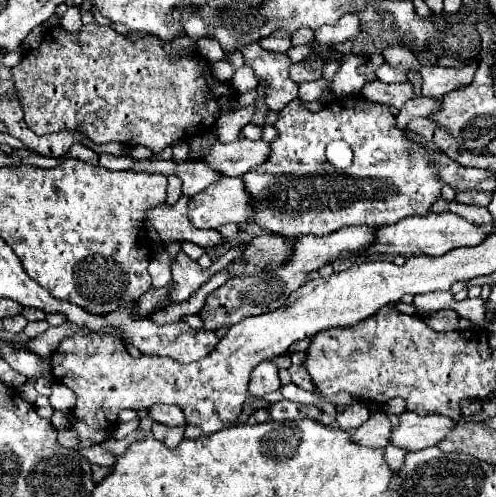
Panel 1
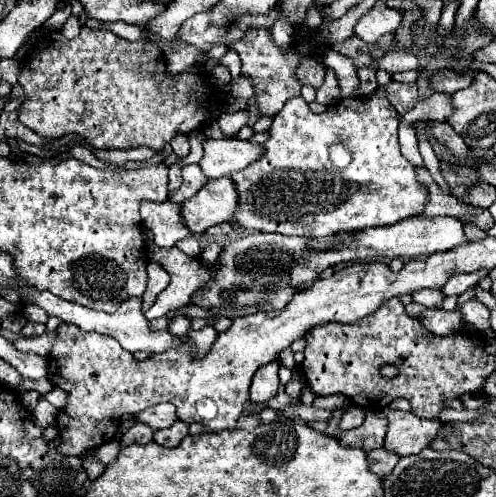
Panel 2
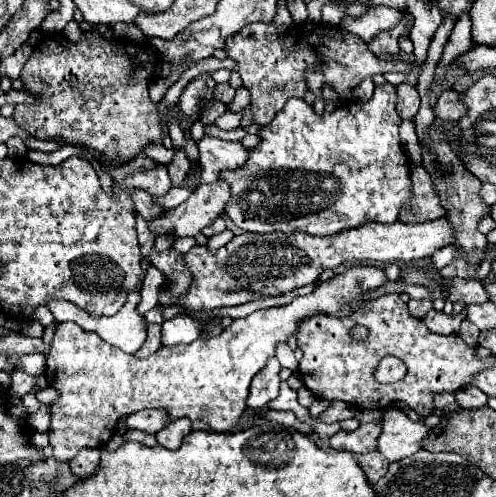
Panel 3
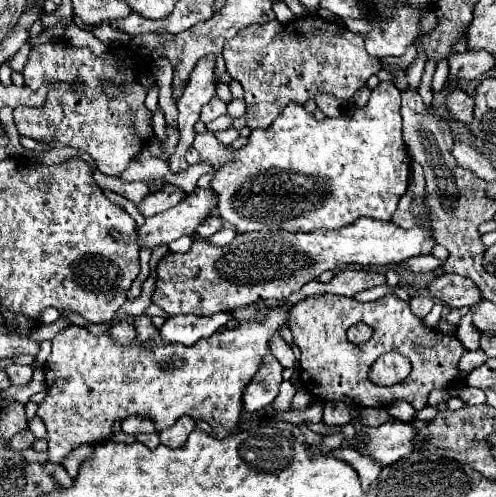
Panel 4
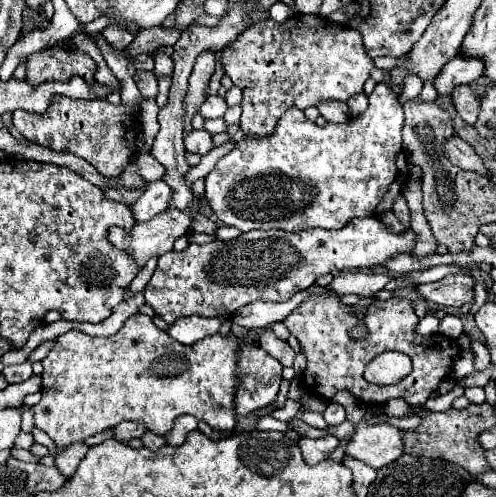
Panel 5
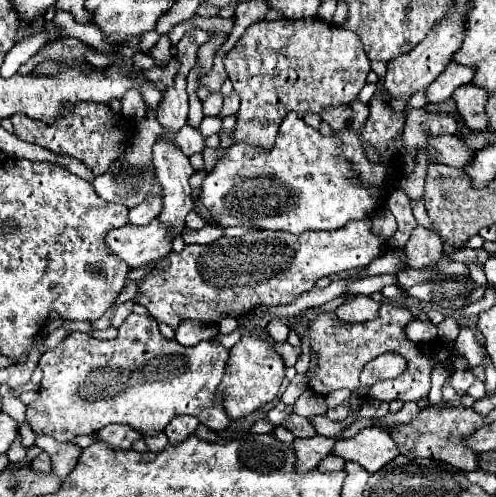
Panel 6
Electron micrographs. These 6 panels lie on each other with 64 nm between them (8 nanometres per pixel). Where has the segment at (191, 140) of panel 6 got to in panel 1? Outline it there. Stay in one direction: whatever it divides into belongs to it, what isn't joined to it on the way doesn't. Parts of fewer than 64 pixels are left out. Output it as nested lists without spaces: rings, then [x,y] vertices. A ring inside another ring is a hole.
[[[216,140],[206,152],[204,162],[222,176],[242,176],[256,164],[268,160],[270,144],[264,140],[234,140],[234,142],[220,142]]]

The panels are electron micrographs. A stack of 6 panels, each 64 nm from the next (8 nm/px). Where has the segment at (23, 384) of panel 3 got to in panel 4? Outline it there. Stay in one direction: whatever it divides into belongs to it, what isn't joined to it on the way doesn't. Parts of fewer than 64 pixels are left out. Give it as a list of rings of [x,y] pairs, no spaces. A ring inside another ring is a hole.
[[[10,364],[10,366],[6,366],[6,374],[8,374],[8,378],[10,378],[10,382],[14,386],[22,386],[22,384],[30,382],[32,372],[34,372],[32,366],[22,366],[22,364]]]

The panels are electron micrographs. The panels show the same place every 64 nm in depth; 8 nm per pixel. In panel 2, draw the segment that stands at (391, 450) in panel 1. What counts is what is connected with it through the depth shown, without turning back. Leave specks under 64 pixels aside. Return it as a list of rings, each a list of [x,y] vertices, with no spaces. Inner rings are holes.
[[[380,448],[380,450],[372,450],[372,452],[368,452],[368,458],[370,458],[370,468],[372,468],[372,472],[378,476],[386,476],[388,472],[392,472],[392,468],[396,466],[396,462],[398,462],[398,456],[394,454],[394,452],[388,452],[388,450],[384,450],[384,448]]]

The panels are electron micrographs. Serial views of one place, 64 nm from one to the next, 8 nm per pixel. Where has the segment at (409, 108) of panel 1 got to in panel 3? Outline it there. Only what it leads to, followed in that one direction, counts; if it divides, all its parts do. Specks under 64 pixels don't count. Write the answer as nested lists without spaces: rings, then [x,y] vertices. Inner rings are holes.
[[[446,90],[440,98],[438,98],[438,102],[436,102],[436,106],[434,106],[434,116],[438,118],[438,120],[452,120],[452,122],[458,122],[460,118],[464,118],[466,116],[466,106],[464,106],[464,102],[460,100],[460,94],[456,92],[456,90]]]

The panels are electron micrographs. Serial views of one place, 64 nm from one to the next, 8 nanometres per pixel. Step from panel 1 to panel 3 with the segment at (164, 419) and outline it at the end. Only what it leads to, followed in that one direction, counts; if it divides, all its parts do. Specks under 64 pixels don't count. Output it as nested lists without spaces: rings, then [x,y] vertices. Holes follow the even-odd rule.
[[[134,412],[132,416],[126,418],[126,428],[128,430],[142,430],[148,434],[156,434],[158,430],[162,430],[168,424],[168,420],[164,420],[164,412]]]

